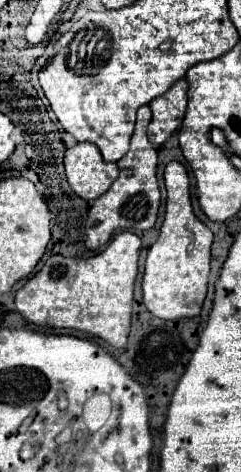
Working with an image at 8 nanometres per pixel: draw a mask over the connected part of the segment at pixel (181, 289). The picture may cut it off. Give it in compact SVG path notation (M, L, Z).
M171 161L165 167L165 219L159 229L157 241L149 247L143 275L143 303L159 319L183 319L201 313L207 281L209 281L209 261L213 233L193 215L189 199L189 177L181 163Z

